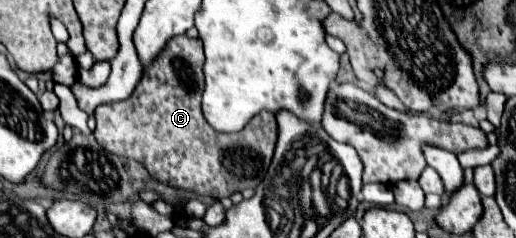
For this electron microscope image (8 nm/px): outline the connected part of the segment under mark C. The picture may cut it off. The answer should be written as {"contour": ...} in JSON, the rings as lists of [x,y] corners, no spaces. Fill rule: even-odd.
{"contour":[[[185,34],[171,38],[161,50],[161,54],[149,66],[145,66],[141,82],[127,100],[101,104],[95,108],[97,128],[93,134],[101,148],[117,156],[141,162],[149,170],[149,174],[153,174],[153,178],[157,178],[159,182],[221,200],[225,196],[231,196],[233,192],[241,192],[245,188],[257,188],[257,184],[263,180],[277,144],[277,122],[275,114],[261,112],[241,132],[223,134],[213,130],[199,106],[203,88],[203,62],[205,56],[199,38],[193,40],[187,38]]]}

